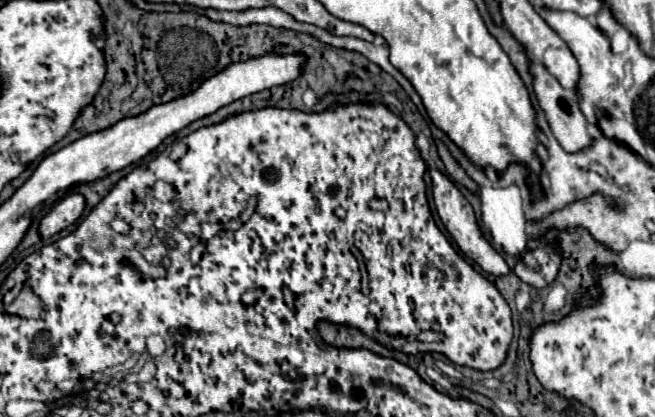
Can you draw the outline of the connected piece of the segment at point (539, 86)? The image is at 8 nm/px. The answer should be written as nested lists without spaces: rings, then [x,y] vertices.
[[[534,63],[530,65],[530,71],[534,75],[534,91],[536,91],[536,97],[538,97],[538,103],[540,107],[544,109],[546,113],[546,119],[550,123],[550,129],[554,133],[554,137],[558,139],[558,143],[562,145],[562,149],[566,153],[578,153],[578,151],[584,151],[586,147],[592,145],[592,137],[588,133],[588,121],[586,117],[582,115],[580,111],[580,105],[578,105],[578,97],[572,97],[572,93],[568,93],[568,89],[564,89],[546,69],[544,65],[540,63]]]

